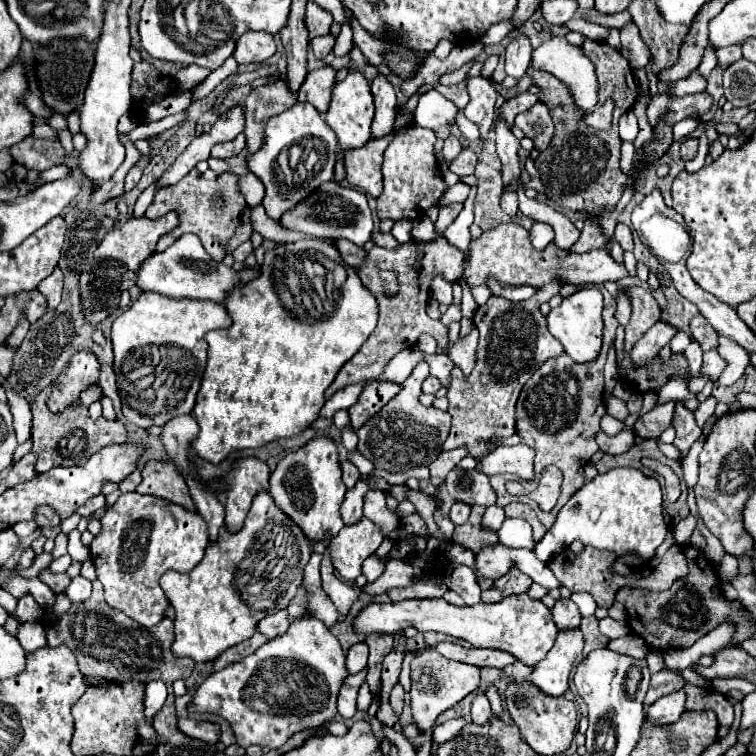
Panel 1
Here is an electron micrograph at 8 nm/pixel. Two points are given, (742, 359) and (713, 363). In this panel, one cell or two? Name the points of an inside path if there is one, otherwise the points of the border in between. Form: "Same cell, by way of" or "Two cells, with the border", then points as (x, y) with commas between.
Two cells, with the border (717, 348), (720, 357), (726, 362), (726, 368), (718, 377), (718, 380)

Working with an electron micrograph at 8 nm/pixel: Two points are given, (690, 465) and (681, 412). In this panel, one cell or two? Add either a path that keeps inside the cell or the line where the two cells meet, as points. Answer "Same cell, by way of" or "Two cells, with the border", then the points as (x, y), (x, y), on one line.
Two cells, with the border (681, 462), (683, 462), (683, 460), (686, 459), (686, 457), (688, 456), (688, 453), (690, 452), (692, 445), (698, 439), (701, 439), (703, 437)

